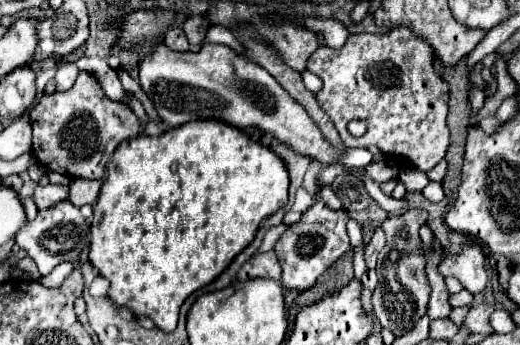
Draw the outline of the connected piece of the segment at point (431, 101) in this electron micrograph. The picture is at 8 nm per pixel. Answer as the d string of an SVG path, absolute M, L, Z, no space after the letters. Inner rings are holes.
M398 26L386 34L352 34L340 50L320 46L310 56L308 70L322 80L322 88L314 96L320 108L326 110L326 114L334 122L340 140L346 146L364 148L374 144L380 148L382 154L388 154L388 158L412 164L422 172L432 170L444 158L448 148L448 86L434 68L430 46L422 38L416 38L408 28ZM354 118L362 118L368 122L368 132L360 138L350 136L350 132L346 130L346 124Z

